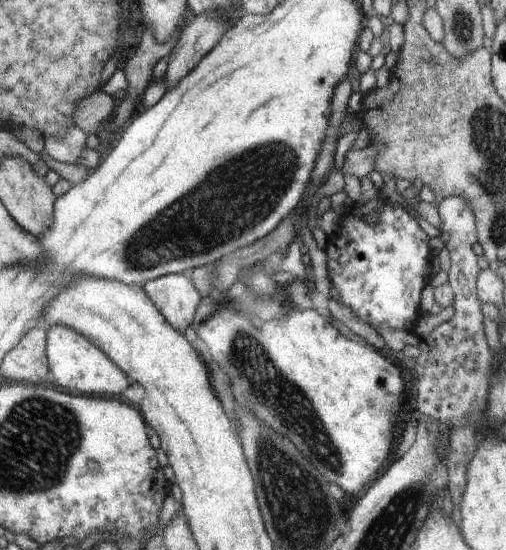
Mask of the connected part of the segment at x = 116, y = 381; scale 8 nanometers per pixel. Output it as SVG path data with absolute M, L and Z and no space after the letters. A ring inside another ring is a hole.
M54 325L46 329L46 355L48 359L48 367L50 373L53 372L55 383L70 389L73 393L88 393L90 395L120 395L131 385L131 379L120 369L112 363L100 351L96 345L92 345L92 341L88 341L87 337L76 333L70 327L64 325Z

